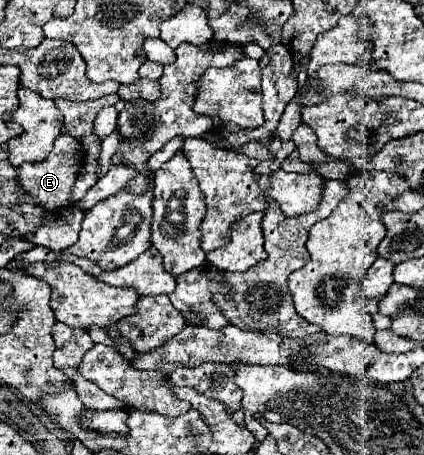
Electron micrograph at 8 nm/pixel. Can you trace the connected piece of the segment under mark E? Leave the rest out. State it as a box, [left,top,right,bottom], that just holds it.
[17,136,83,210]

